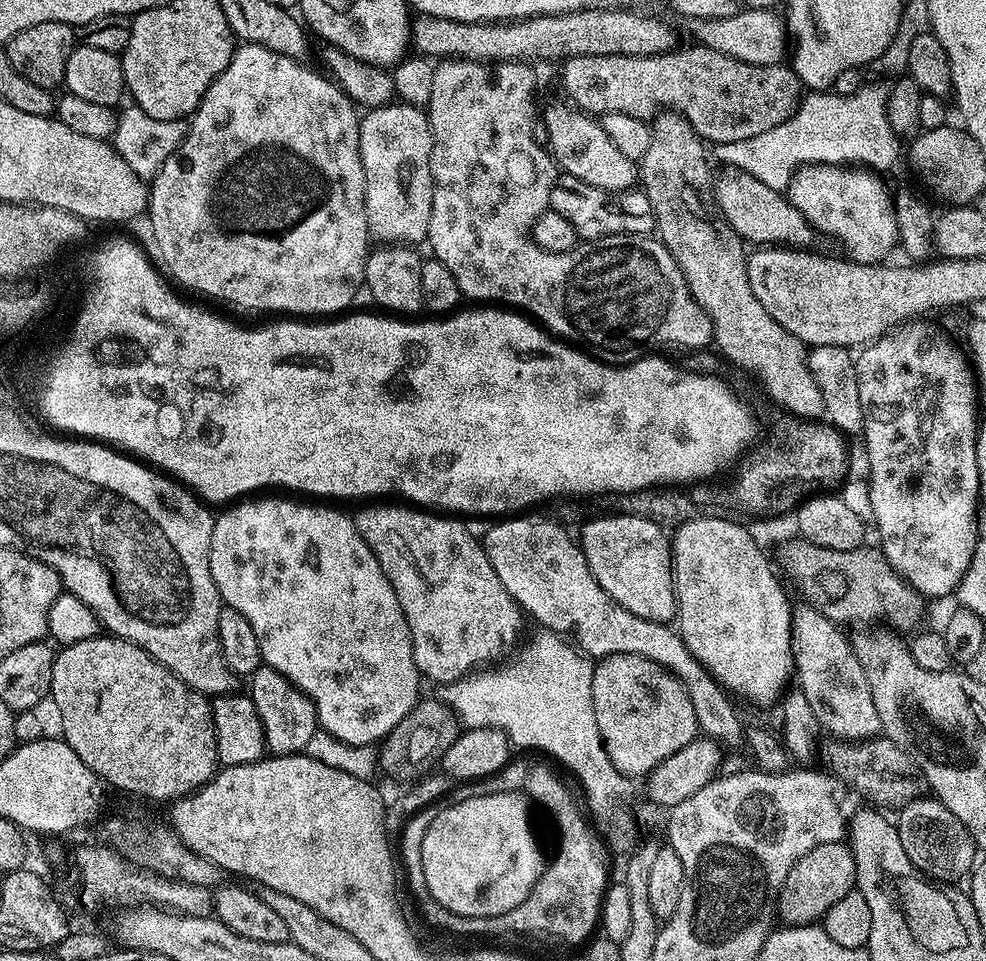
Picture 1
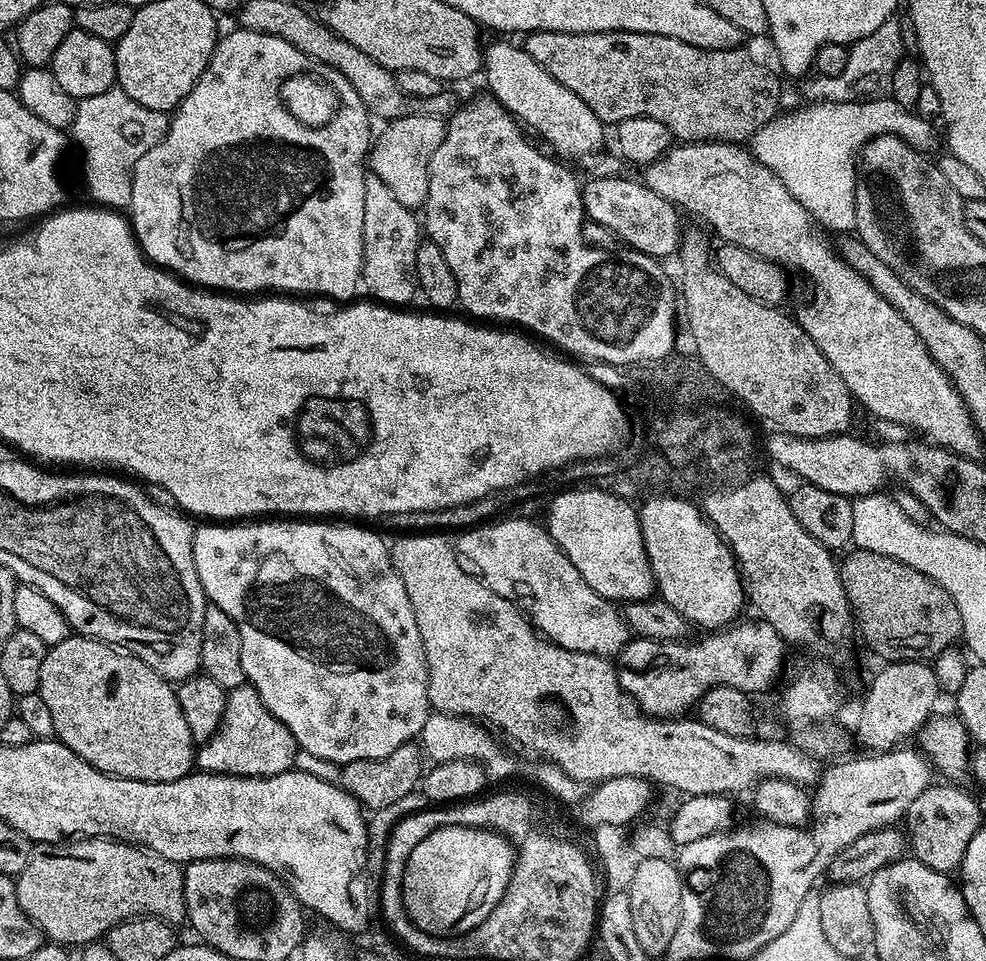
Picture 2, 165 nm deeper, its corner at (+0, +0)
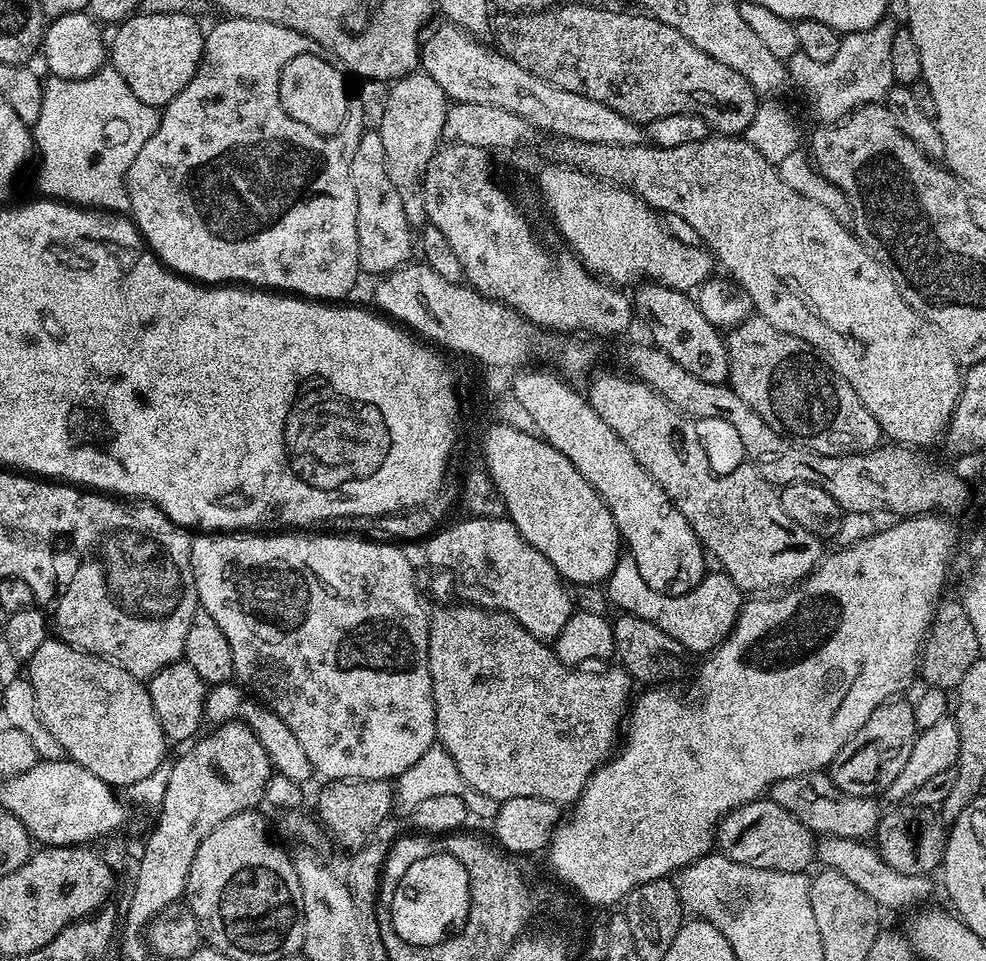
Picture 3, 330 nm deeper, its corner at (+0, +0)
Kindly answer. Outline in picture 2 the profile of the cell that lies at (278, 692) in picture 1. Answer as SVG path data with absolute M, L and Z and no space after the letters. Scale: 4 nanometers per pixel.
M244 683L227 689L226 710L220 729L194 752L194 764L201 772L221 772L227 776L273 776L293 771L297 746L294 734L258 698L258 690Z

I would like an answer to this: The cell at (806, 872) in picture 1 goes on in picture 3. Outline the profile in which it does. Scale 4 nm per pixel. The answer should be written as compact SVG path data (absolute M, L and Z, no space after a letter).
M900 802L880 817L874 833L874 847L894 870L902 874L928 876L941 867L944 858L946 828L941 817L931 808L919 808L911 802Z

